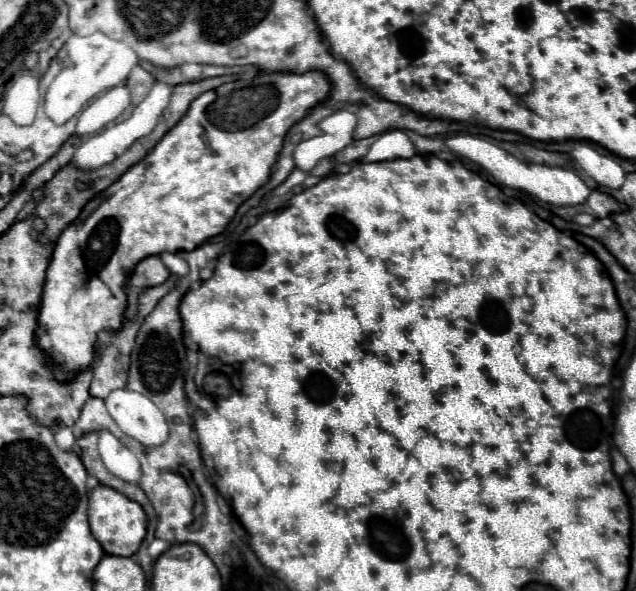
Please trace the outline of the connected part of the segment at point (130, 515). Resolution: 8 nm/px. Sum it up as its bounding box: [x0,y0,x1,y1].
[89,484,147,556]

